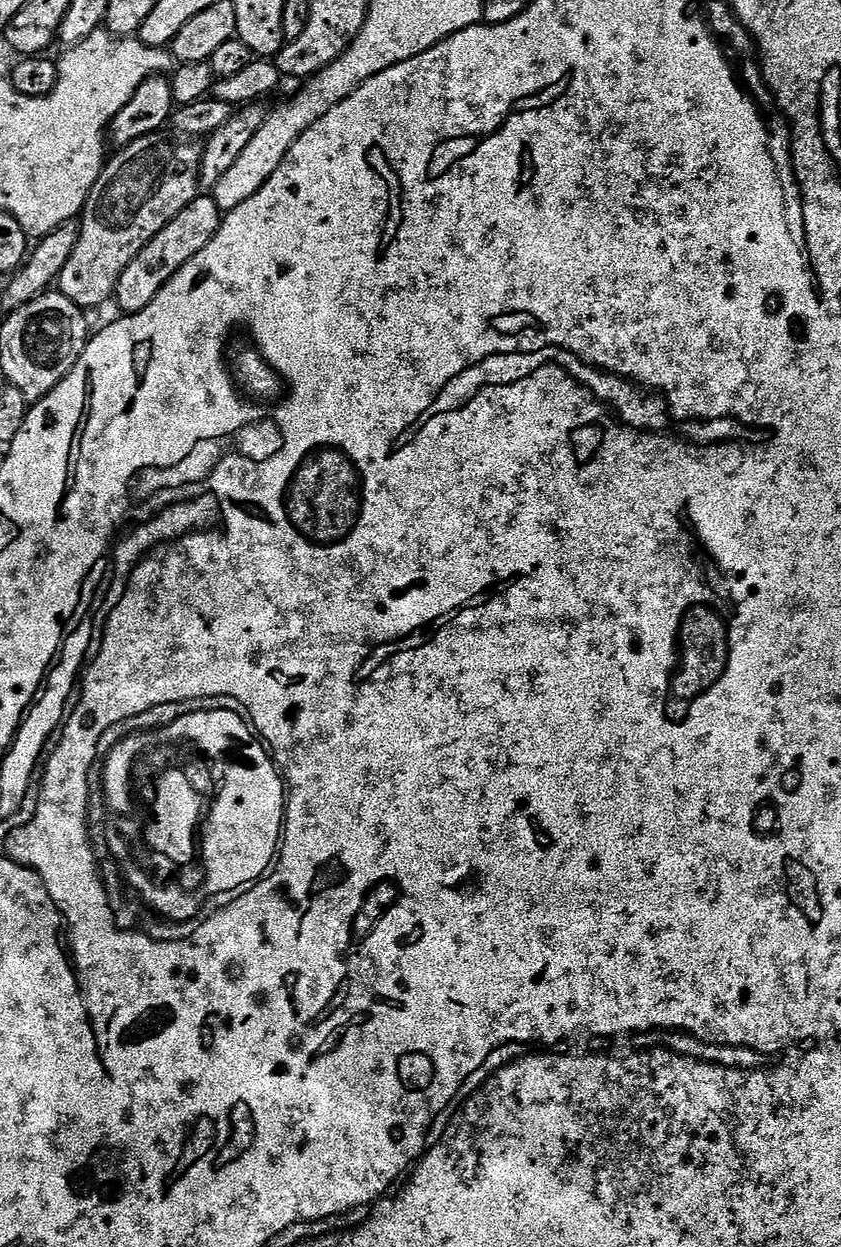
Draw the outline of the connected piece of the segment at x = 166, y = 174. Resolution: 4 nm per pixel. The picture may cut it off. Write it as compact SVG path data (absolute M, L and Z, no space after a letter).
M160 134L143 136L119 149L115 153L117 156L105 163L98 182L94 182L90 190L88 201L84 203L84 211L78 217L78 240L66 266L62 266L58 281L59 292L80 308L91 310L107 300L109 303L118 286L118 278L122 278L122 270L126 270L126 266L130 266L132 259L144 249L150 238L154 238L158 230L162 230L174 217L182 214L182 210L186 210L186 206L190 206L190 202L196 199L201 191L201 149L197 145L195 148L192 145L195 143L192 142L180 142L175 148L174 145L167 144L162 137Z

